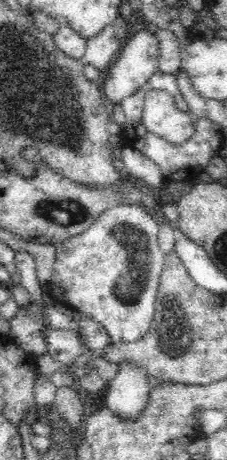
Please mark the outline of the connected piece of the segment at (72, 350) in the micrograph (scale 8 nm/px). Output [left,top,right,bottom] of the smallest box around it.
[46,328,84,365]

